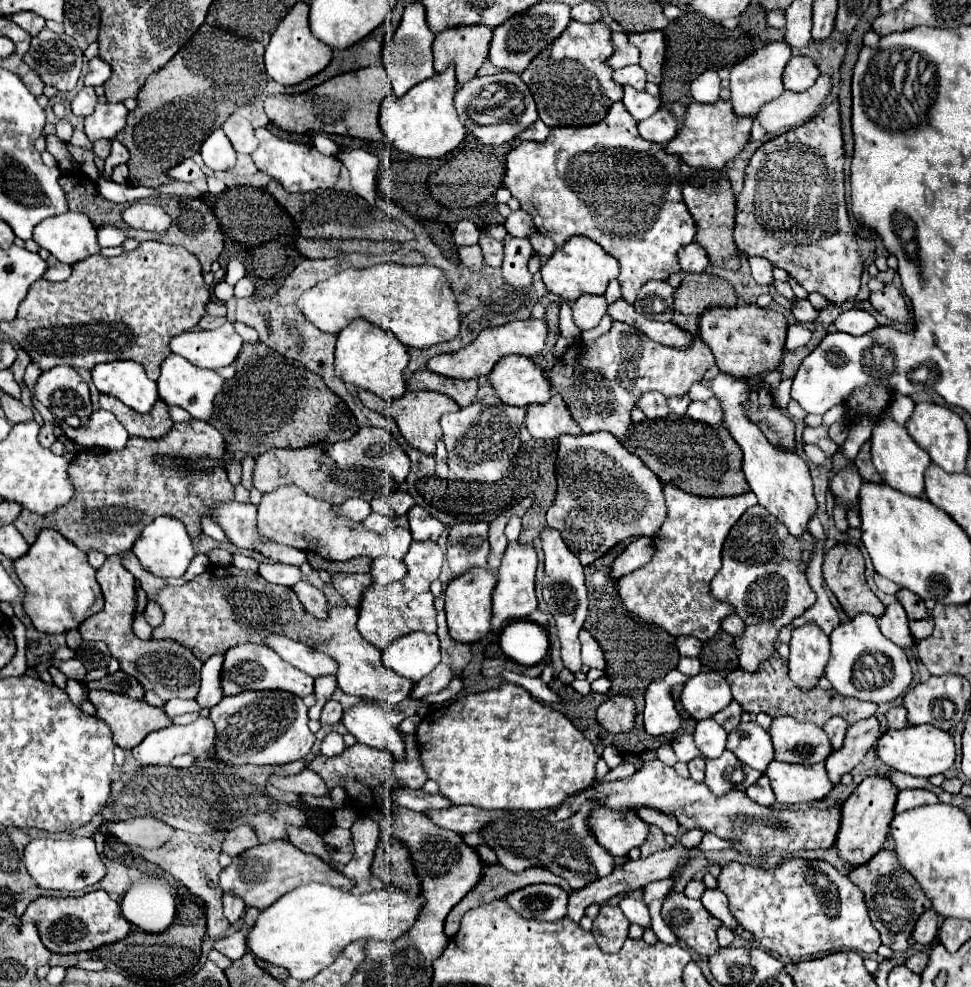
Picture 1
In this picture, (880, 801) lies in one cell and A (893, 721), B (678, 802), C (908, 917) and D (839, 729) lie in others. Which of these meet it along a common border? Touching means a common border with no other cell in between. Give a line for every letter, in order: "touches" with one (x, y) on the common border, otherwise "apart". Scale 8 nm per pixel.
A: apart
B: touches (838, 824)
C: touches (868, 860)
D: apart

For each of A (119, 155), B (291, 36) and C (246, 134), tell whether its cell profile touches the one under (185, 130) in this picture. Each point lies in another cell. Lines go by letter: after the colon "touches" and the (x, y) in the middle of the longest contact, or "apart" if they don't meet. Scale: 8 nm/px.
A: touches (124, 147)
B: touches (263, 62)
C: touches (225, 119)

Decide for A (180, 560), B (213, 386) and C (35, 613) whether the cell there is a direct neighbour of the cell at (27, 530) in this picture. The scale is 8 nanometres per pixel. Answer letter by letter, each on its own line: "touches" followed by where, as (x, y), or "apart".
A: touches (164, 515)
B: touches (201, 420)
C: touches (63, 536)

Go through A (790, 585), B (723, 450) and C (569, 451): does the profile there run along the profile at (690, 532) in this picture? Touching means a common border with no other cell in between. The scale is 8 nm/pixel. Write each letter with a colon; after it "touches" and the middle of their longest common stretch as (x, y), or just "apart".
A: touches (721, 563)
B: touches (703, 495)
C: touches (666, 512)

